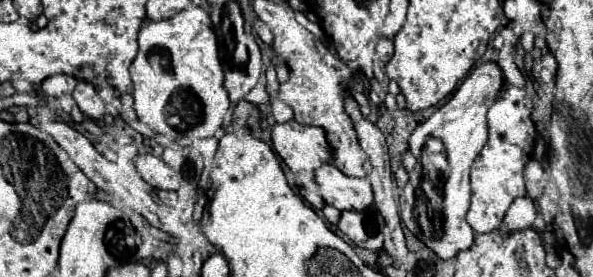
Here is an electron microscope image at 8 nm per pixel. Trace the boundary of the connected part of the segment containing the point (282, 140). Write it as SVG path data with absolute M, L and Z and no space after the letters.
M295 120L275 124L271 130L273 152L295 174L297 182L315 190L313 170L329 160L323 130L315 126L301 126Z

